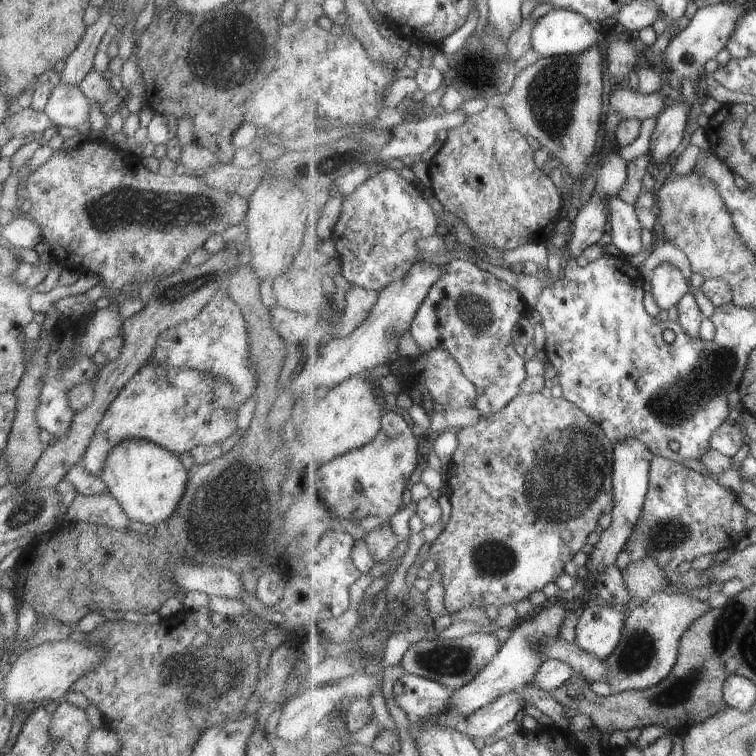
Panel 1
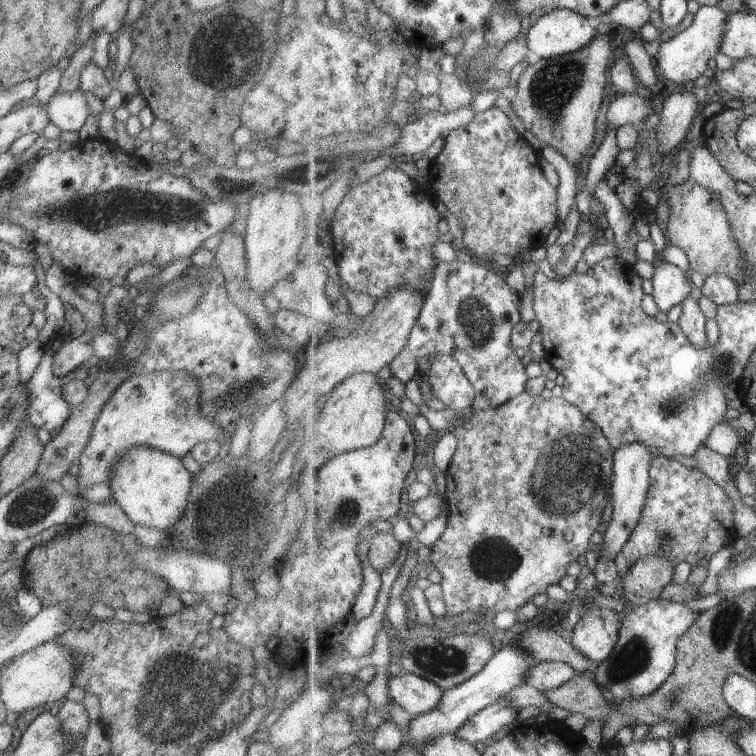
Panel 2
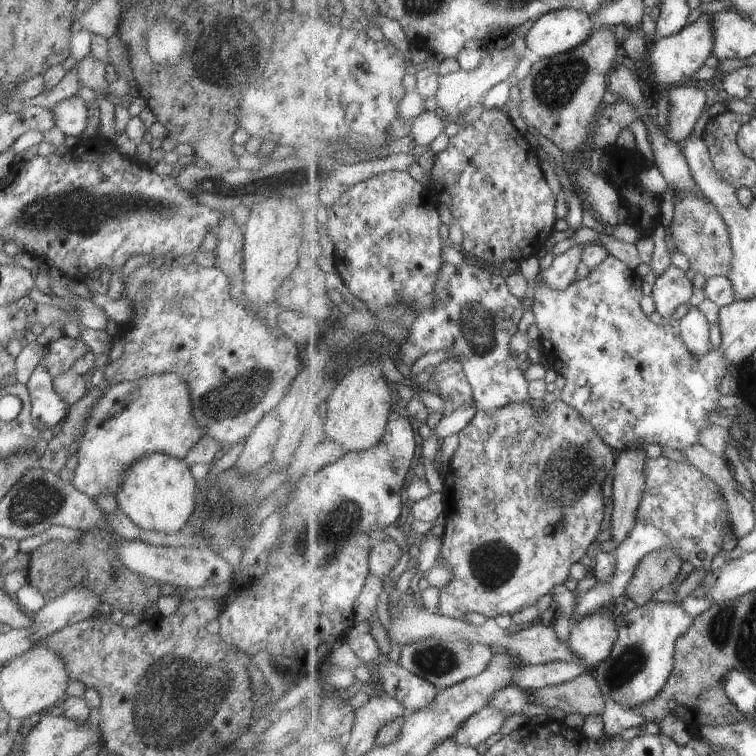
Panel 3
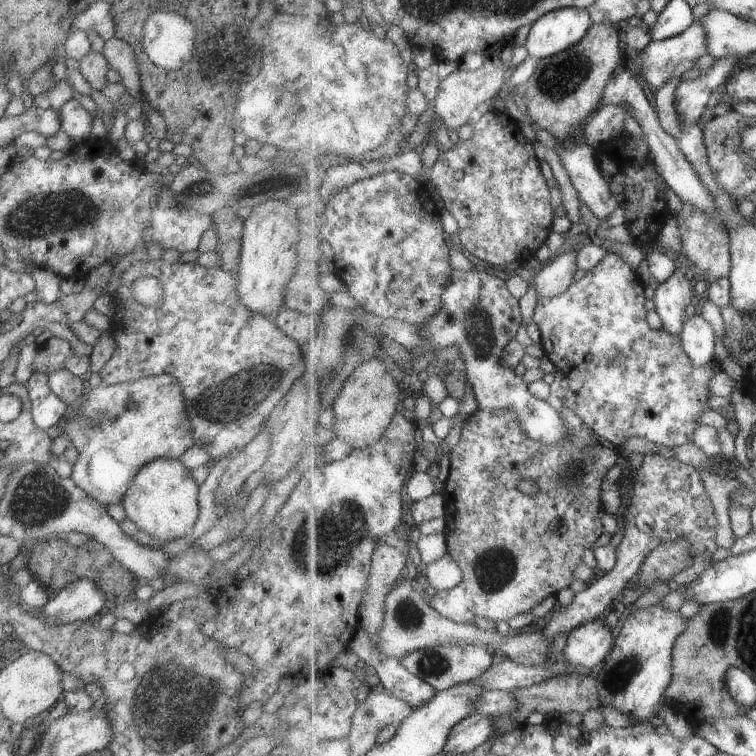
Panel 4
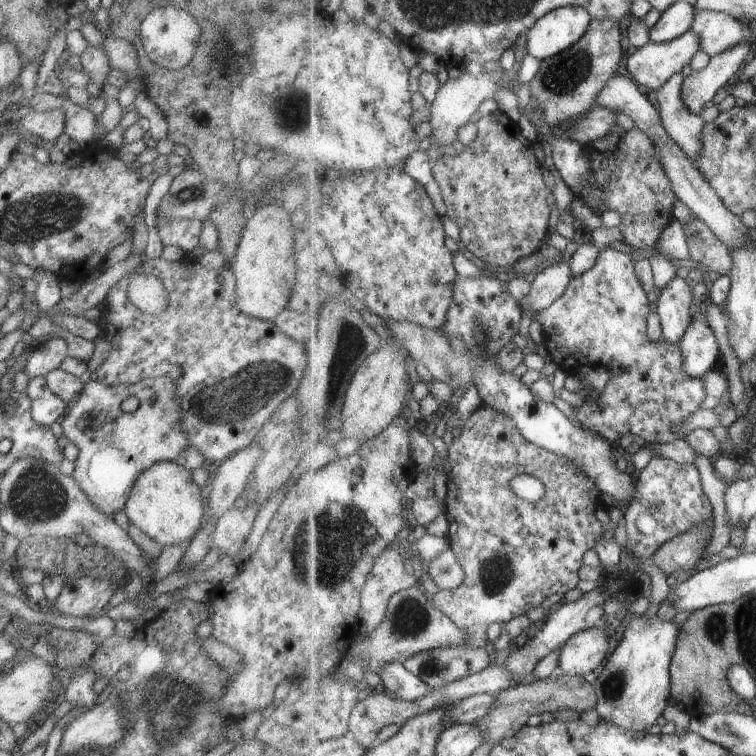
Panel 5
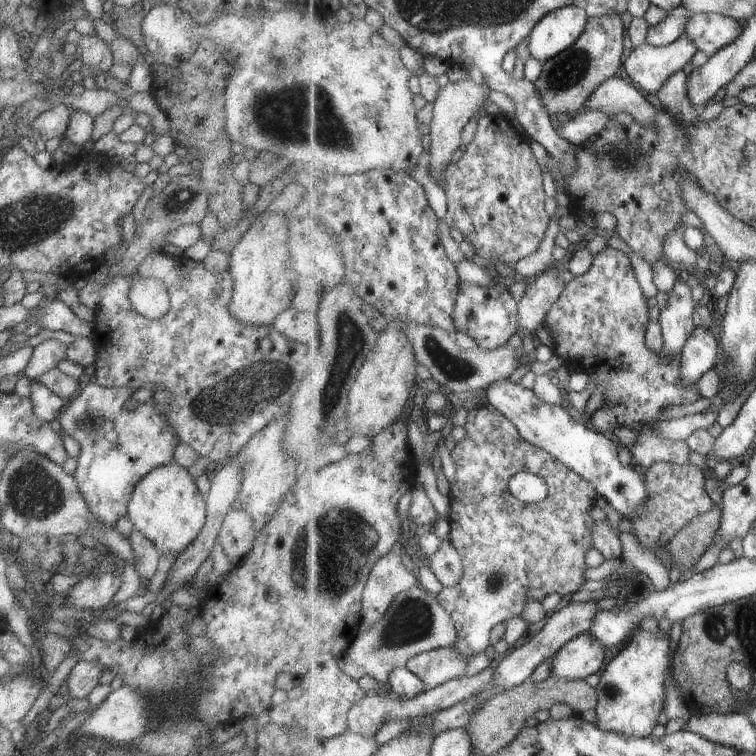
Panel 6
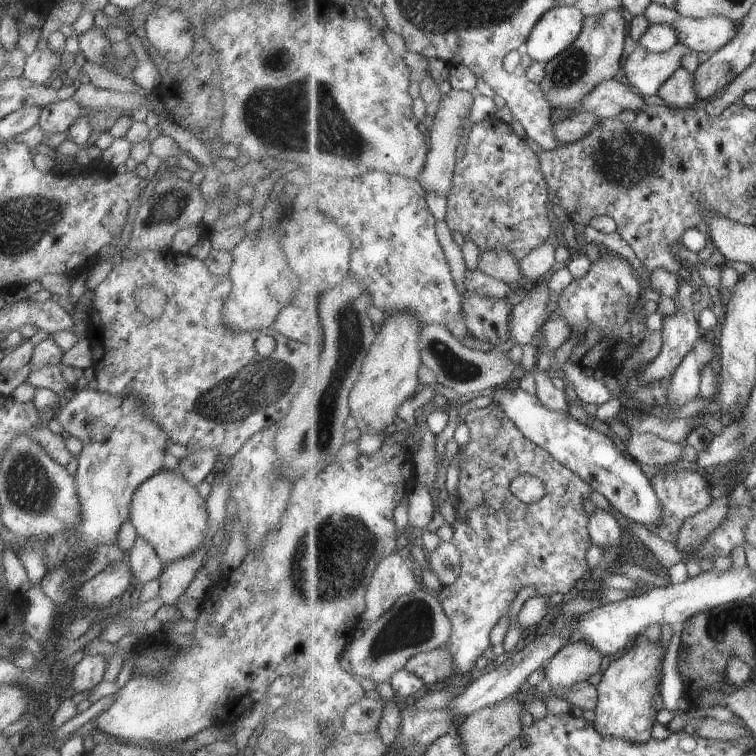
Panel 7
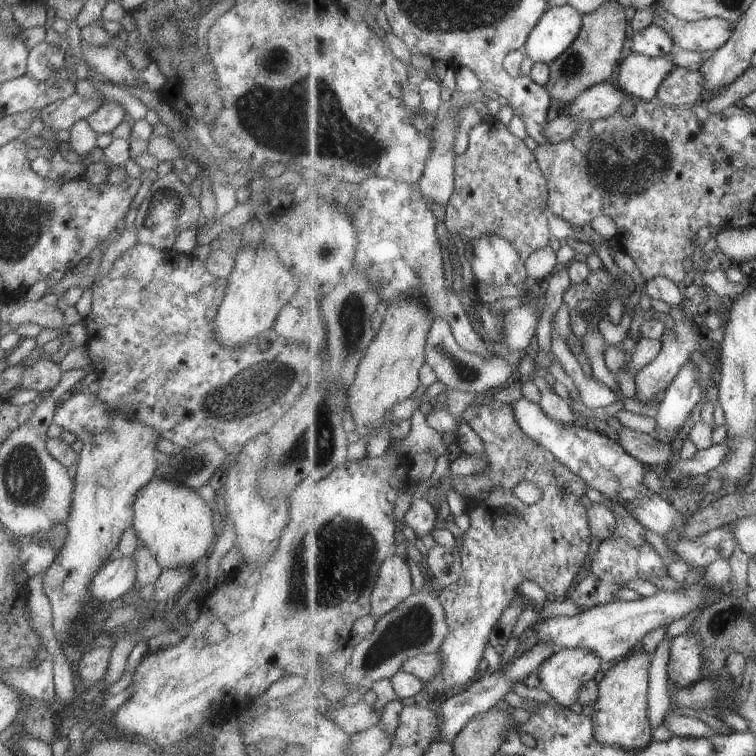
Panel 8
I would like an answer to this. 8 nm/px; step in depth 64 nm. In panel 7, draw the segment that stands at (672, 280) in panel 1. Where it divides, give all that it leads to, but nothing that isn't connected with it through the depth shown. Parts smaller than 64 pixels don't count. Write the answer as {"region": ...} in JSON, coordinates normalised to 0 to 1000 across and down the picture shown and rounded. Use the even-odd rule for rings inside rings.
{"region":[[[903,376],[899,380],[897,392],[893,392],[892,397],[896,411],[878,419],[876,438],[880,447],[880,456],[877,464],[865,479],[861,479],[847,492],[848,499],[856,507],[864,507],[884,500],[885,497],[892,497],[902,478],[907,474],[907,470],[919,462],[921,454],[931,443],[931,438],[926,434],[926,426],[923,425],[925,415],[918,410],[918,386],[921,386],[921,382],[915,376]]]}

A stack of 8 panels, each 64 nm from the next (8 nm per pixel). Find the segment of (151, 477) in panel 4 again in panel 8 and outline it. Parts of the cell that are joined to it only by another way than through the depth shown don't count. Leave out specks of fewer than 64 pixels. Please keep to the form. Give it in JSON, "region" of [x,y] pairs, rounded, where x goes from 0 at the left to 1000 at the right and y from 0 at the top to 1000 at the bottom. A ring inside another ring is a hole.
{"region":[[[204,630],[181,651],[176,673],[175,698],[216,754],[245,749],[267,755],[270,741],[279,733],[286,708],[280,697],[282,675],[262,648],[220,631]]]}

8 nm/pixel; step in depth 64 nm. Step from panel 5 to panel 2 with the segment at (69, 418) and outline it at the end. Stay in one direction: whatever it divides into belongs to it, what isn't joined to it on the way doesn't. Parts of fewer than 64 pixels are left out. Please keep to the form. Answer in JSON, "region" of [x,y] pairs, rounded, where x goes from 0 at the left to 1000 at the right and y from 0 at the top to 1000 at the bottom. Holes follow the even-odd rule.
{"region":[[[204,491],[185,493],[169,499],[152,517],[148,526],[138,536],[127,554],[116,587],[103,604],[106,616],[103,643],[119,644],[122,640],[144,638],[148,615],[157,603],[172,591],[197,590],[210,593],[238,604],[250,599],[262,586],[291,583],[298,577],[298,569],[280,552],[269,549],[265,537],[266,508],[261,497],[246,491]]]}

